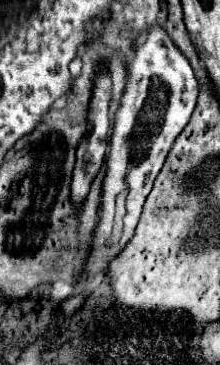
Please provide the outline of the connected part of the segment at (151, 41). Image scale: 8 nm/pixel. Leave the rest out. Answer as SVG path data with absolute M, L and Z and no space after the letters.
M152 27L146 43L136 49L134 61L128 65L126 89L116 113L116 127L108 147L106 177L102 187L102 215L94 233L94 249L88 259L86 277L102 273L110 259L132 239L142 205L160 173L164 159L190 121L198 99L198 81L186 57L176 49L160 27Z

